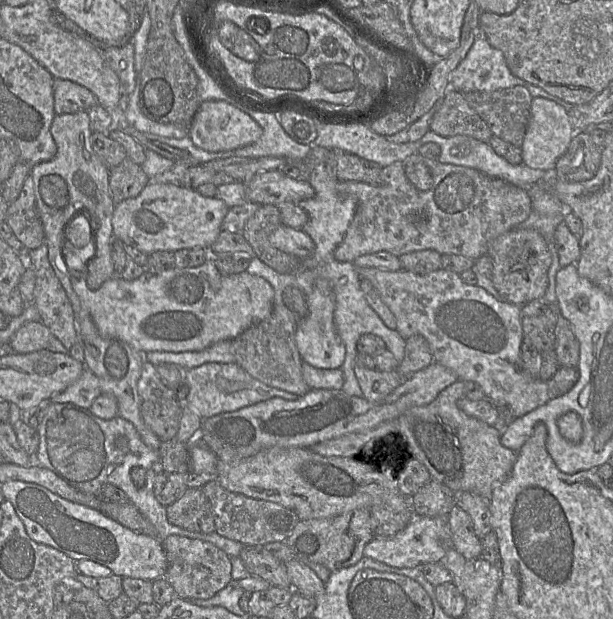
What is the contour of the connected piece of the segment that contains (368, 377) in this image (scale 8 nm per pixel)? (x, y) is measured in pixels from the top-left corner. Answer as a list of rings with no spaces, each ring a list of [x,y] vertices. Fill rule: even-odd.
[[[358,364],[354,367],[354,374],[362,391],[362,397],[371,403],[381,403],[404,380],[397,369],[379,371],[369,369]]]

